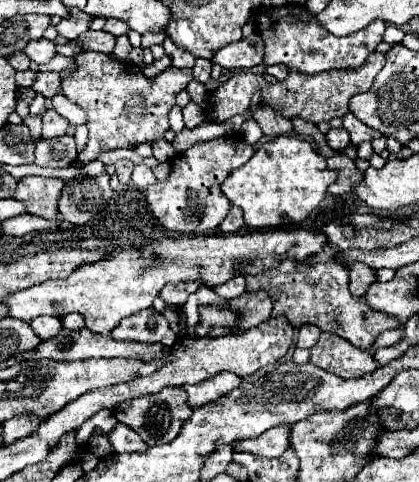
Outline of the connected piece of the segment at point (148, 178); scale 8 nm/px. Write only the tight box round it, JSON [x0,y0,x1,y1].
[133,166,157,188]

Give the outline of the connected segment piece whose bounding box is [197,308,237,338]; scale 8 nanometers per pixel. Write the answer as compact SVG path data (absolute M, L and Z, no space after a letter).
M199 308L199 316L201 316L201 324L197 328L197 338L203 338L207 336L207 328L211 326L233 326L235 320L237 320L237 314L223 308L223 310L217 310L217 308Z

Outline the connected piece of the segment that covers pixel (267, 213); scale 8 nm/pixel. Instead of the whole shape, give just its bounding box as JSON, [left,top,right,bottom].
[221,136,337,228]

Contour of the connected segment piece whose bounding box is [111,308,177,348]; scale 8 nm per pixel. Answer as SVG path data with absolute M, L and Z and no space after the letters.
M153 308L125 318L119 326L111 330L111 336L123 342L163 342L169 348L177 340L165 316L155 312Z

